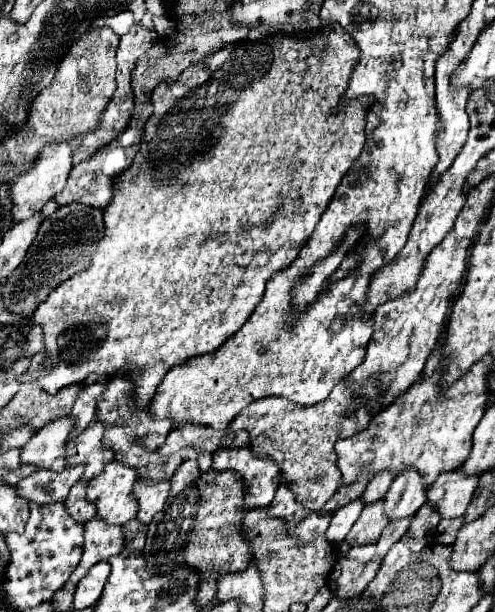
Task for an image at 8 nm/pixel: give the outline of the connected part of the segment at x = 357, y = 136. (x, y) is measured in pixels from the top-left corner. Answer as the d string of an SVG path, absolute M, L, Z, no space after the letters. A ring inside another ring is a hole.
M254 29L248 33L246 39L236 43L226 43L218 53L206 57L204 63L188 67L176 81L160 83L156 91L152 91L150 103L154 107L154 113L144 123L140 149L132 165L116 177L116 189L114 189L112 201L104 209L106 239L100 241L100 247L94 253L90 267L72 275L68 281L64 281L34 311L34 323L44 327L46 347L44 351L34 355L32 365L28 367L22 381L40 379L44 391L56 393L62 385L66 385L66 379L62 381L64 373L114 375L120 369L124 369L130 375L136 375L136 391L134 391L136 401L138 401L138 407L146 407L152 395L156 393L160 379L166 375L170 367L174 367L176 363L182 363L192 355L214 351L214 347L220 347L224 339L234 335L236 329L240 329L246 323L246 319L262 299L266 283L272 279L272 275L288 269L290 263L296 259L300 247L304 245L304 239L308 239L308 235L314 231L316 223L320 221L322 211L328 207L340 179L352 167L352 163L356 161L356 157L364 147L364 115L368 109L368 99L348 101L348 105L344 105L338 115L332 113L332 109L338 105L340 95L344 93L344 87L348 85L352 67L356 65L356 55L358 55L356 45L344 31L330 31L330 35L322 33L318 37L320 37L318 51L314 51L312 41L300 43L296 37L290 37L278 29L268 29L268 31ZM282 205L286 209L286 231L276 231L274 227L274 239L270 239L270 235L264 233L262 225L274 221L274 215L280 213ZM294 235L298 237L298 247L290 243Z

